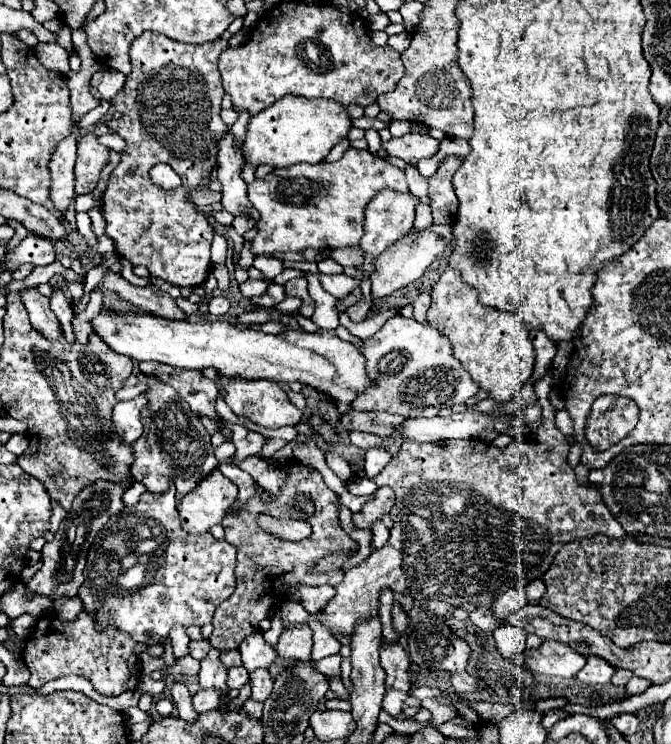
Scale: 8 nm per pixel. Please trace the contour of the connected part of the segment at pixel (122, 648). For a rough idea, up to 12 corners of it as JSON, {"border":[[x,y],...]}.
{"border":[[82,610],[38,618],[22,658],[40,688],[78,674],[104,696],[136,690],[146,644]]}

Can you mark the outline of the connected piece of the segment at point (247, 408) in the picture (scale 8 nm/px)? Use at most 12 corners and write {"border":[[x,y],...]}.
{"border":[[272,380],[226,384],[226,404],[266,428],[298,424],[298,410]]}

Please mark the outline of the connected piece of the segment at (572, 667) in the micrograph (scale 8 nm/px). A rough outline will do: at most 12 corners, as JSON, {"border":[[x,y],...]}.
{"border":[[558,640],[522,648],[516,660],[532,672],[572,678],[586,662]]}

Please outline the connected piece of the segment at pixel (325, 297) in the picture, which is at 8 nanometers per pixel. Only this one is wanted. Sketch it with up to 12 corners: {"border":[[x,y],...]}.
{"border":[[308,272],[308,290],[316,302],[312,322],[334,330],[338,322],[336,298],[318,276]]}

